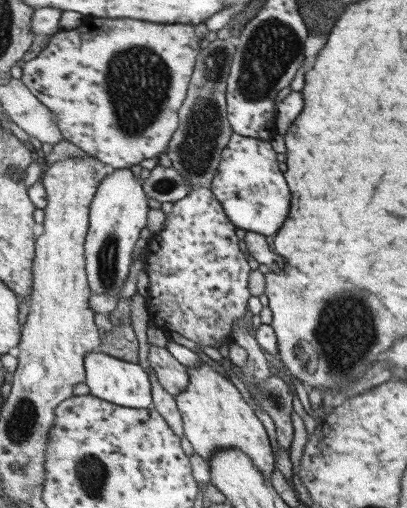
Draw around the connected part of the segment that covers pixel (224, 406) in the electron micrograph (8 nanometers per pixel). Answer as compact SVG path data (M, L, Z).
M203 362L198 367L187 367L188 387L175 396L175 403L184 426L184 435L192 444L194 451L203 459L210 461L218 451L238 448L249 454L256 466L266 477L274 471L274 455L268 435L254 415L252 407L242 399L240 391L216 369Z

